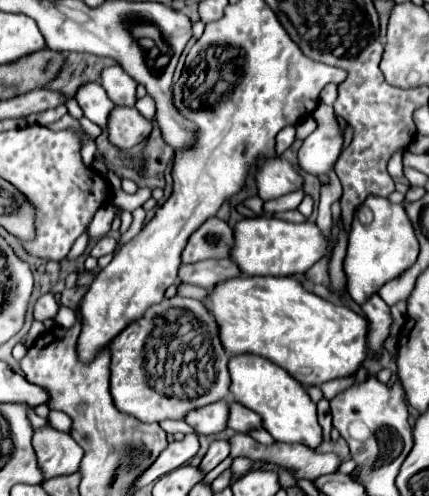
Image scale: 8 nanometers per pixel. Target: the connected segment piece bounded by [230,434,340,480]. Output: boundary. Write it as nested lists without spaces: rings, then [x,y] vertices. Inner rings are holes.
[[[236,434],[230,438],[230,458],[246,456],[252,462],[266,462],[286,468],[294,480],[308,478],[314,480],[322,474],[336,472],[340,458],[336,454],[320,454],[316,450],[306,448],[304,444],[280,444],[274,442],[270,446],[258,444],[246,434]]]

